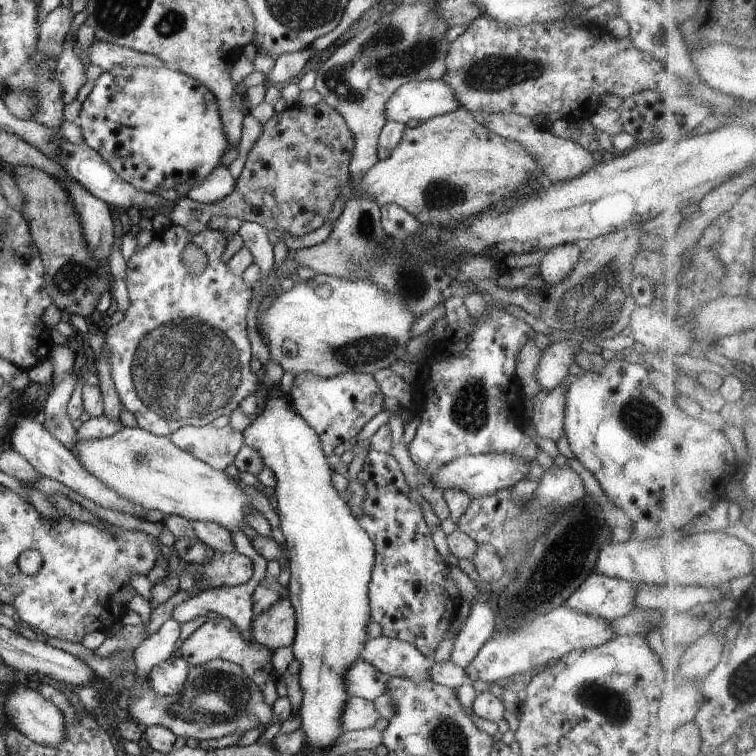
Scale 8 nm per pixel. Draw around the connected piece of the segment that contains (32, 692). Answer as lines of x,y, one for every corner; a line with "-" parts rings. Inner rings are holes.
25,684
11,687
10,692
6,694
4,704
1,706
1,715
5,717
12,728
30,738
32,742
53,747
58,746
62,742
62,738
66,738
64,714
58,710
58,706
54,702
46,700
31,685

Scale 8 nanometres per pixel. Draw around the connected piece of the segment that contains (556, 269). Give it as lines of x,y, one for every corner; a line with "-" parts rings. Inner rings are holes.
578,241
577,243
558,245
551,248
538,266
540,269
539,274
541,274
544,281
548,284
554,284
554,282
560,282
568,276
571,270
574,270
584,245
584,242

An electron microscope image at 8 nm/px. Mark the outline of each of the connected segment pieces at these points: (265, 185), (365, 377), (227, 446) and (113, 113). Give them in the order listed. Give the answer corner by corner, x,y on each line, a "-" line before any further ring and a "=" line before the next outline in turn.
326,102
316,106
296,106
275,112
263,124
260,138
250,149
246,162
238,177
238,184
222,200
212,204
196,202
187,196
180,198
170,214
171,223
183,227
192,234
205,230
212,216
236,217
243,222
250,221
264,226
266,230
283,230
292,237
304,236
320,228
332,211
332,204
342,188
346,188
350,178
350,158
354,150
354,135
350,132
342,114
330,108
=
308,372
294,375
290,391
293,409
320,437
324,454
332,456
334,448
349,443
351,438
384,410
384,396
371,373
346,372
346,374
322,378
=
212,423
201,427
183,426
173,432
169,439
180,450
186,450
200,462
221,471
234,462
245,445
242,432
232,430
230,425
216,428
=
130,66
130,67
114,67
110,70
102,72
102,74
96,79
94,87
86,98
82,100
82,108
79,116
74,120
74,127
77,125
82,131
84,142
95,150
107,163
112,170
122,179
124,182
134,186
136,190
155,194
157,190
168,190
170,188
176,188
178,185
186,182
201,182
206,180
218,166
222,166
221,158
228,150
228,138
226,138
226,130
224,124
222,124
222,118
216,97
214,94
195,78
190,75
184,74
182,71
178,71
176,68
165,66

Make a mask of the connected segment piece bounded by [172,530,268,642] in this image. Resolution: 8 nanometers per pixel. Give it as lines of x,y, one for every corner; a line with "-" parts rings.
230,530
229,532
232,536
232,540
234,540
236,551
252,560
252,565
254,566
252,578
250,578
248,582
235,587
224,588
224,586
222,586
222,588
213,588
212,590
206,590
206,592
200,592
200,594
198,596
194,596
194,598
184,600
180,606
176,606
176,608
174,608
174,612
172,612
172,619
176,620
176,622
179,622
180,624
184,624
184,622
188,622
189,620
196,618
196,616
206,615
207,612
213,611
217,615
235,620
240,628
240,632
242,632
242,636
250,642
250,640
253,640
251,631
251,619
252,616
254,616
254,609
252,608
253,592
256,590
259,582
265,577
268,561
256,552
251,544
251,540
243,531

